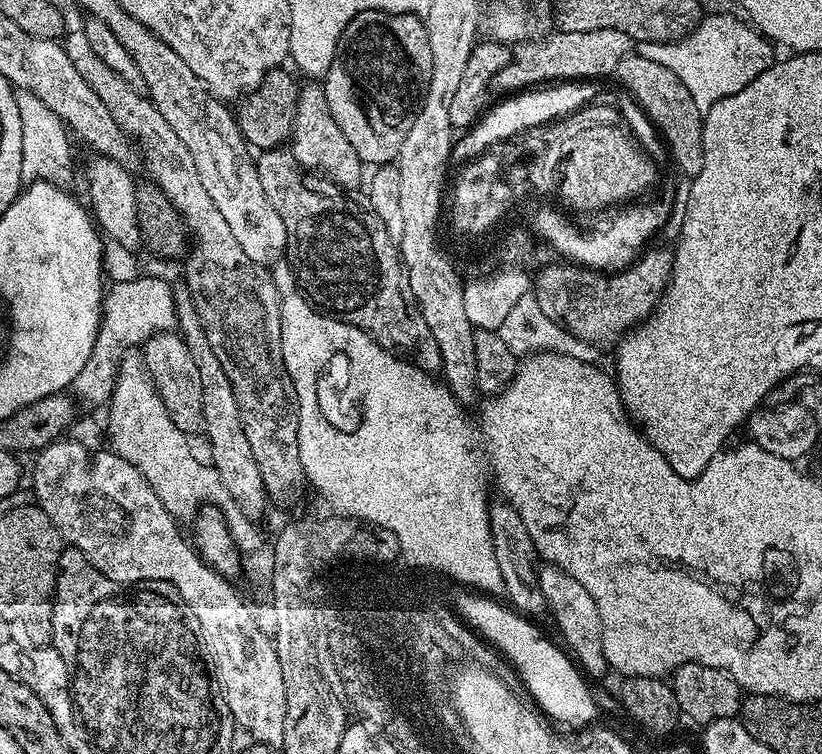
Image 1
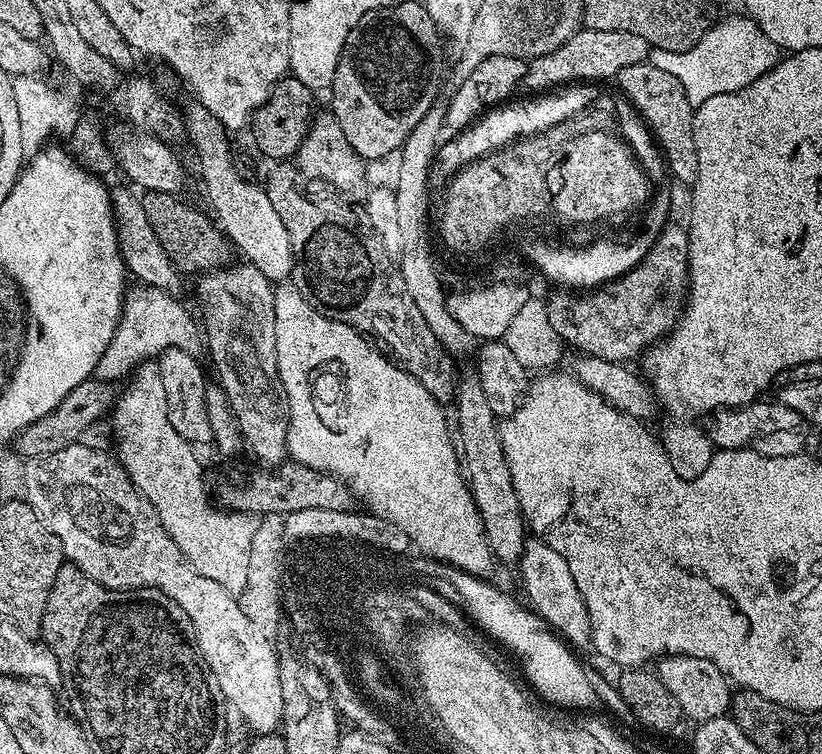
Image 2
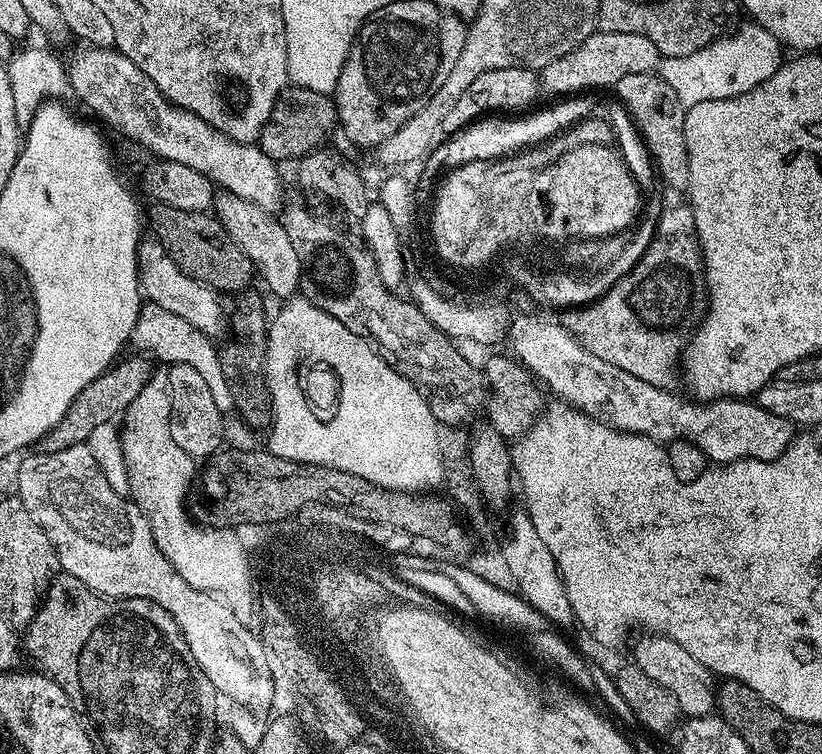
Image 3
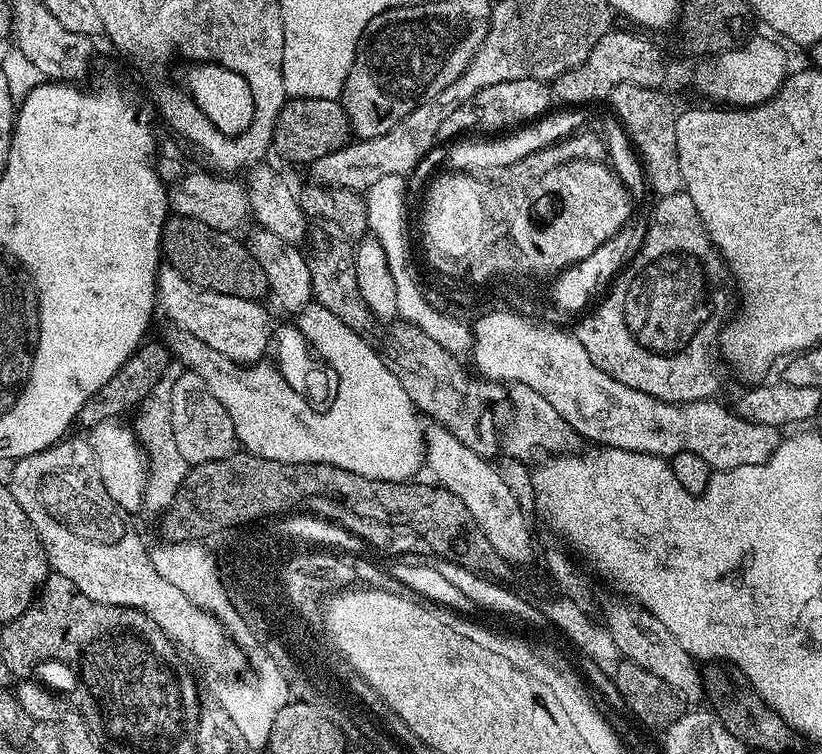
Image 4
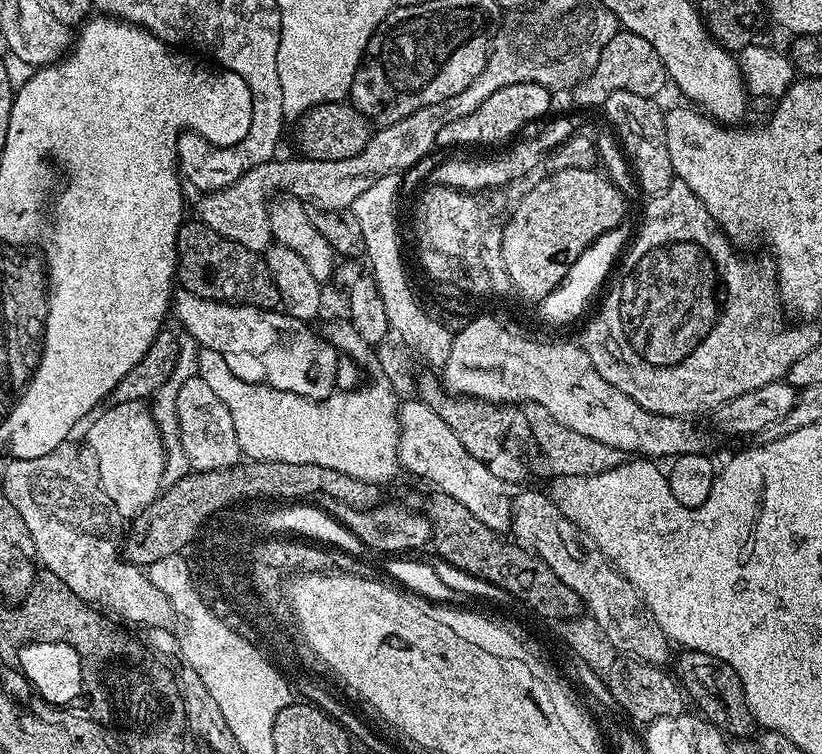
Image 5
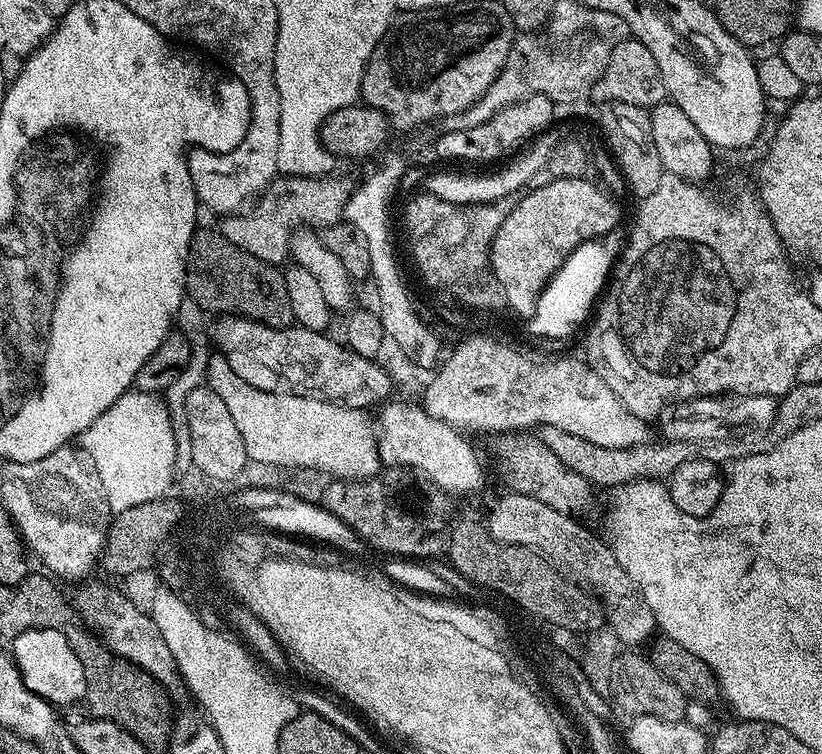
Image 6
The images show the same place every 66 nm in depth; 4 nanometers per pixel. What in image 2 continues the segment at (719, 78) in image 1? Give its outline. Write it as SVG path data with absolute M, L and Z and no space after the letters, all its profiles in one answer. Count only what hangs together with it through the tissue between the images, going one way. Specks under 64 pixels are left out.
M728 16L717 19L716 25L690 50L675 52L674 50L651 49L647 63L658 66L658 70L666 70L666 74L674 74L678 82L682 82L682 90L686 90L686 98L692 105L706 102L706 98L714 98L714 94L730 94L734 90L742 90L750 86L762 74L770 71L782 59L782 50L752 21L751 16Z

